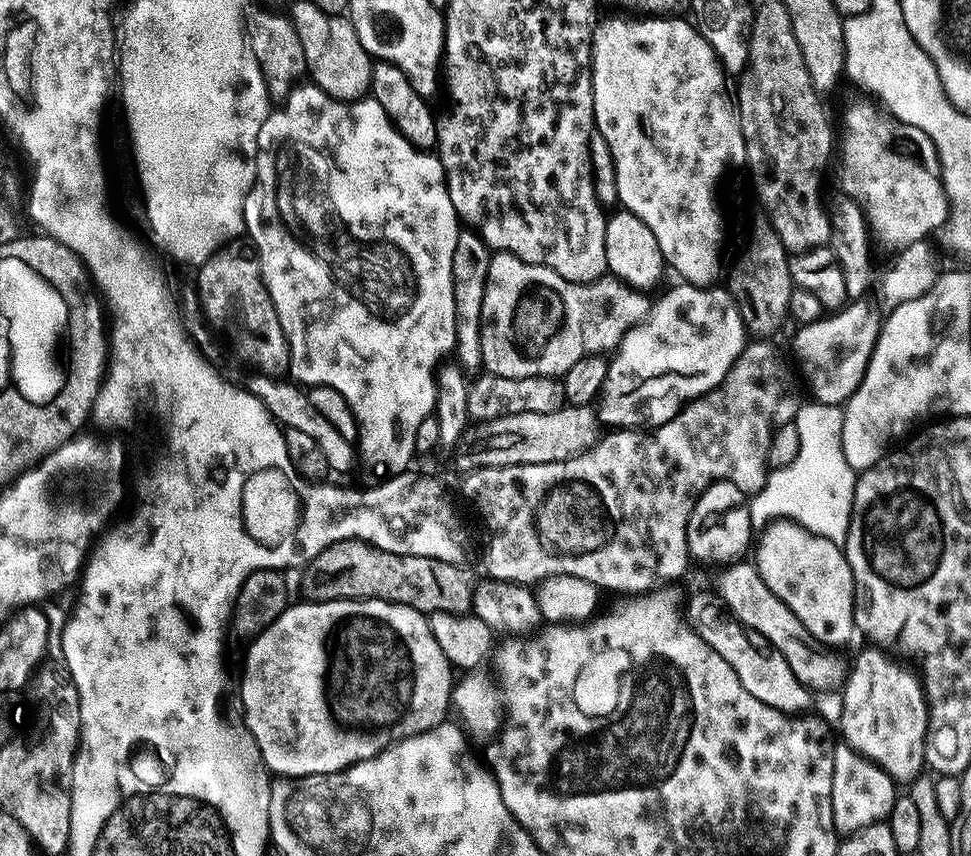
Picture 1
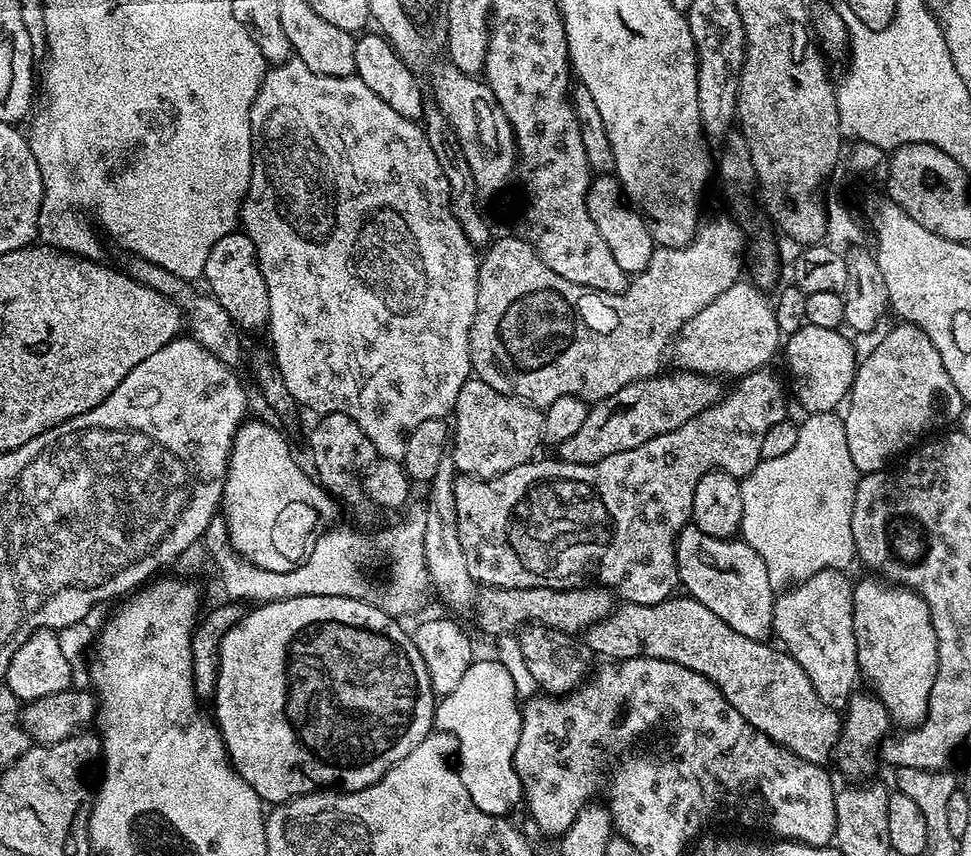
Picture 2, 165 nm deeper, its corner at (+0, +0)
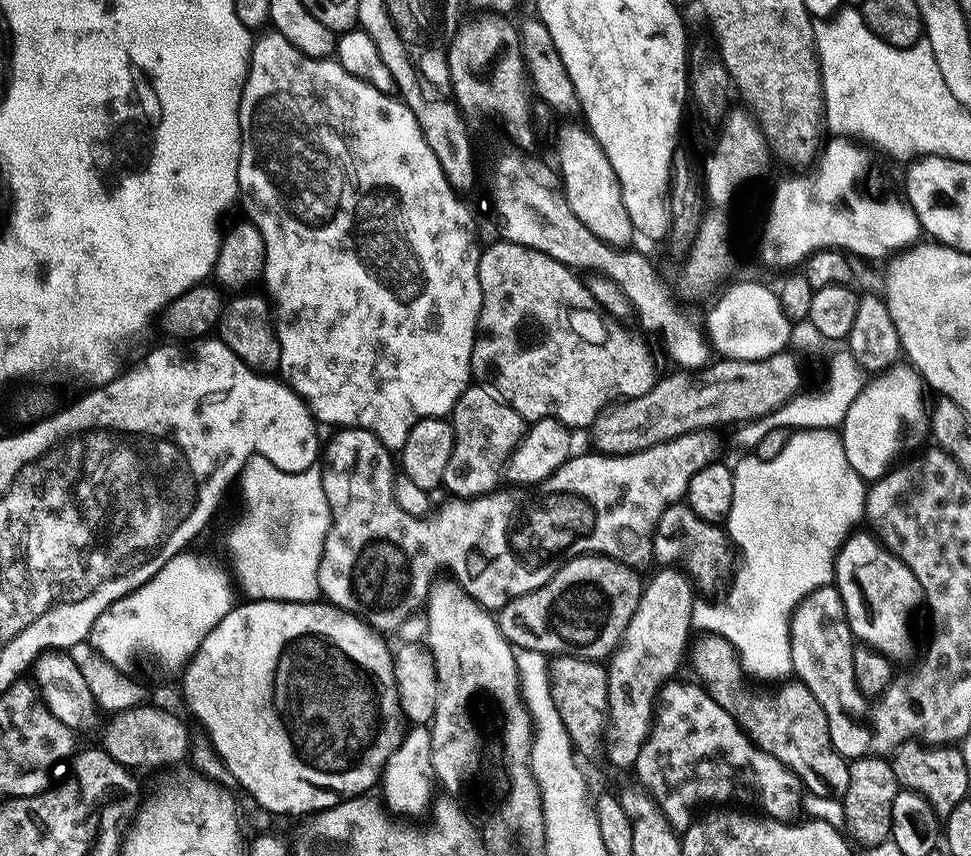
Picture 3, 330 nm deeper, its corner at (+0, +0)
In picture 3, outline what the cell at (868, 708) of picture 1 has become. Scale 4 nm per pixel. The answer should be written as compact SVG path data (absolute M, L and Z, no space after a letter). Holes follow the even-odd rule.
M853 531L840 546L840 553L836 555L834 587L840 592L844 617L848 620L853 637L887 656L899 658L912 648L912 615L915 614L916 607L924 604L924 591L912 571L889 548L885 548L871 531L860 531Z

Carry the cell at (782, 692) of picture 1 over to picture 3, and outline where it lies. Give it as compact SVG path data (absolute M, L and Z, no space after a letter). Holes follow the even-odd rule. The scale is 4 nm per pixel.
M719 638L705 640L708 641L698 652L703 687L720 704L731 705L730 711L736 717L736 723L748 733L756 747L783 762L797 781L803 787L804 784L808 787L807 791L811 795L823 800L843 801L846 790L850 787L849 761L838 754L838 750L834 750L830 738L830 722L826 718L826 710L818 706L818 698L814 698L810 690L799 682L782 689L776 700L754 702L744 698L744 686L740 682L742 669L736 652Z

